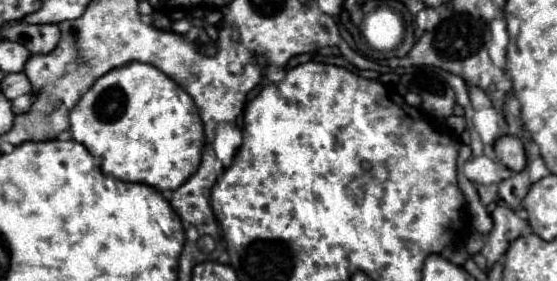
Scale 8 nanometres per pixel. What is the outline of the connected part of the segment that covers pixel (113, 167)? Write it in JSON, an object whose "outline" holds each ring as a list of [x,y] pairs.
{"outline":[[[137,61],[113,69],[93,83],[93,87],[79,99],[77,107],[71,111],[69,131],[73,141],[85,145],[91,155],[101,157],[101,169],[105,175],[127,183],[145,183],[155,187],[157,191],[173,191],[197,171],[205,139],[199,111],[189,93],[185,93],[157,67]]]}

